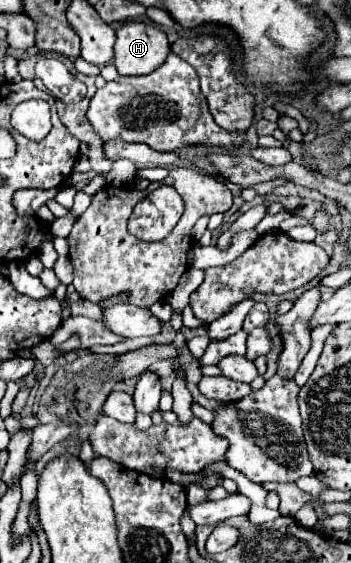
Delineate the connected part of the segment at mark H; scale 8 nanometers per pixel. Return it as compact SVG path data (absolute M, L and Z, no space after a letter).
M127 21L117 29L113 65L119 75L147 75L165 61L167 53L167 35L155 25Z

